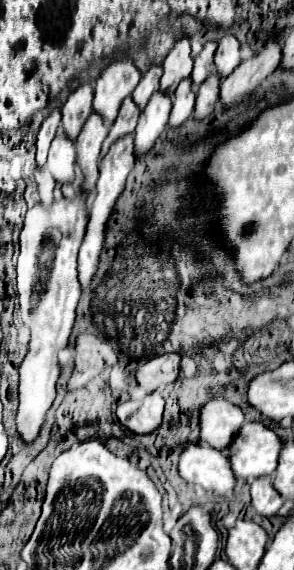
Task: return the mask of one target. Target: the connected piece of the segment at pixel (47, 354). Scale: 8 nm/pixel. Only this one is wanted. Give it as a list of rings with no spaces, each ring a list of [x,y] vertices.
[[[86,196],[76,200],[54,202],[50,208],[36,204],[26,212],[24,228],[20,234],[20,254],[18,254],[18,300],[20,300],[22,322],[30,328],[30,344],[28,344],[28,354],[24,356],[18,368],[20,382],[18,382],[18,410],[16,410],[16,432],[24,444],[32,444],[40,436],[44,416],[56,398],[56,382],[60,378],[58,352],[68,344],[74,326],[74,310],[80,298],[78,248],[84,238],[86,222],[88,222]]]

